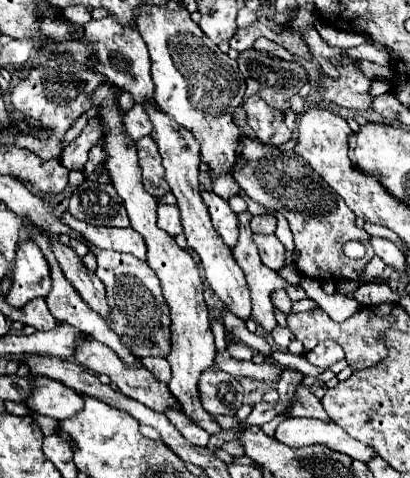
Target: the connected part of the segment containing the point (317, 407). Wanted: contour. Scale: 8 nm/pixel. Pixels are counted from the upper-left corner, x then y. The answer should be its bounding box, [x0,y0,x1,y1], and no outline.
[289,385,329,421]

